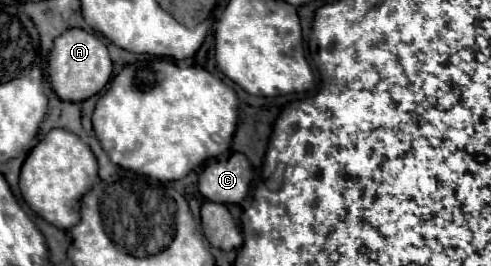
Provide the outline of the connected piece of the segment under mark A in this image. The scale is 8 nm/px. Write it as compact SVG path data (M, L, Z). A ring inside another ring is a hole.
M81 28L65 30L57 40L49 54L49 80L55 90L55 94L61 100L69 102L83 102L95 94L99 94L107 82L111 80L111 58L107 52L107 46L91 32L85 32Z

